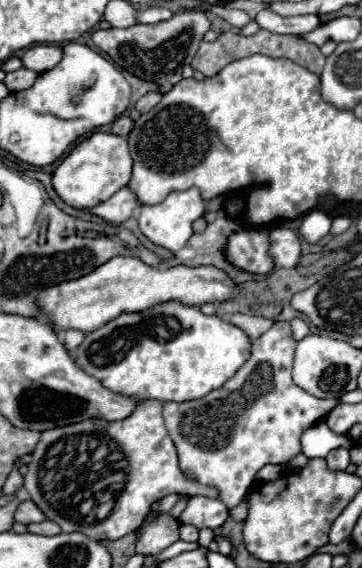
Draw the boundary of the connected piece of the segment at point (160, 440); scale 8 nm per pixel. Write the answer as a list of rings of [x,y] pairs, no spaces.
[[[137,399],[133,413],[121,421],[89,419],[43,431],[41,441],[37,443],[33,459],[29,463],[29,475],[25,475],[25,489],[29,479],[31,501],[37,503],[37,507],[47,515],[47,519],[59,523],[63,533],[81,531],[91,539],[103,541],[103,539],[119,539],[131,531],[137,531],[153,499],[163,499],[169,493],[217,497],[219,491],[215,487],[191,481],[181,473],[177,463],[177,451],[163,423],[161,409],[163,409],[161,401]]]

